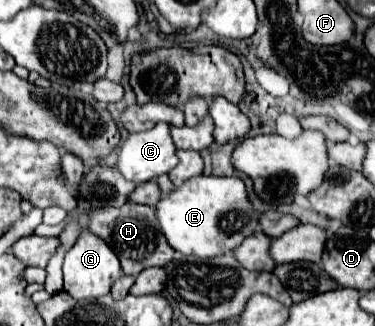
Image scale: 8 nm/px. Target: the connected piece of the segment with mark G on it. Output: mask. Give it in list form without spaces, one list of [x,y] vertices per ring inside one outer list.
[[[83,227],[75,245],[65,253],[63,261],[63,289],[75,299],[97,299],[107,295],[113,283],[121,277],[121,265],[111,247],[97,235],[93,235],[87,227]]]

